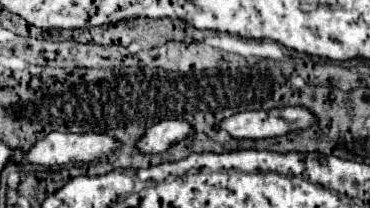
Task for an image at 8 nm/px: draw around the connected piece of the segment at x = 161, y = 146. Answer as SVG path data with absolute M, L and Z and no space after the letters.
M185 119L159 121L149 129L149 133L145 133L145 137L141 137L137 147L143 153L163 153L171 145L183 141L191 131L193 127Z

